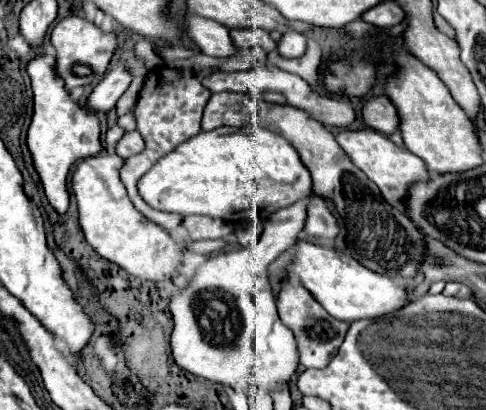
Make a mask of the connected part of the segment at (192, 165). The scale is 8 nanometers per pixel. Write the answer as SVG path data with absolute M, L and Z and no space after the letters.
M256 125L250 127L218 127L212 131L200 131L188 141L180 143L174 151L164 155L144 177L138 181L140 197L158 211L178 213L178 215L208 215L218 219L232 219L232 213L246 209L246 205L266 209L274 213L278 209L290 207L296 201L312 197L312 175L302 163L298 151L280 135L260 129Z

